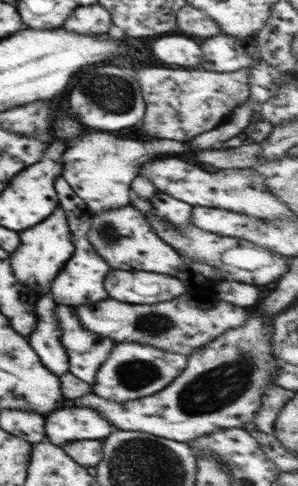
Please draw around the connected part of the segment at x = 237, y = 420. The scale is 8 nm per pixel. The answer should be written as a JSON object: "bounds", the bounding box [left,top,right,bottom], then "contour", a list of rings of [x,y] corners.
{"bounds":[74,317,281,442],"contour":[[[249,317],[244,323],[242,329],[228,331],[232,333],[232,339],[226,341],[212,341],[208,347],[202,347],[196,351],[196,355],[189,355],[186,369],[172,380],[172,383],[150,395],[148,399],[134,399],[128,403],[112,403],[106,401],[98,395],[86,395],[74,401],[78,407],[94,407],[100,409],[102,415],[110,421],[116,423],[118,429],[124,431],[142,431],[142,433],[154,433],[156,437],[172,439],[172,441],[190,442],[190,439],[208,435],[216,429],[242,428],[246,423],[250,423],[253,415],[257,413],[261,406],[261,397],[264,393],[264,385],[270,381],[271,371],[276,368],[276,363],[281,363],[278,358],[274,359],[270,355],[270,339],[272,333],[269,333],[270,327],[273,329],[273,317]]]}

